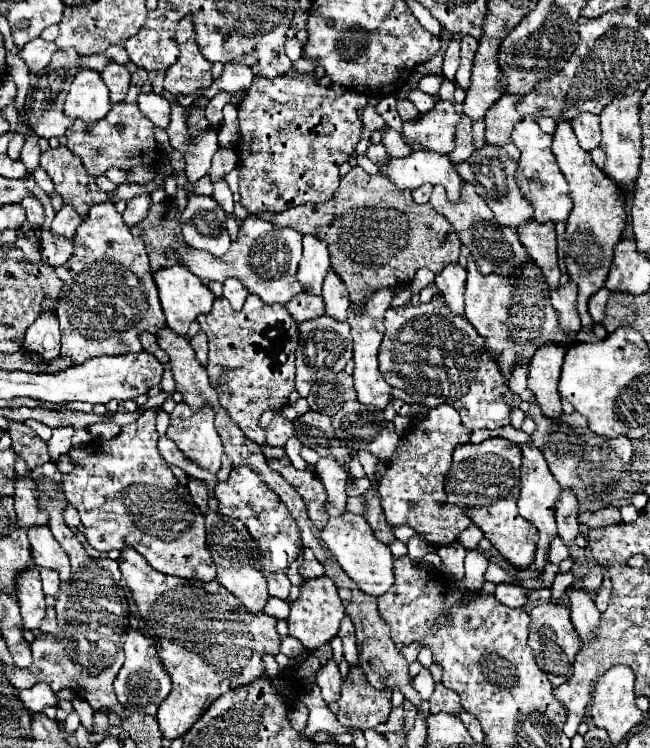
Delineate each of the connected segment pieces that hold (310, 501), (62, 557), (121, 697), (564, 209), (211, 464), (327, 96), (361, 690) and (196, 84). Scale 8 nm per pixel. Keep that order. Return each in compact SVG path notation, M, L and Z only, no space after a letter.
M288 457L268 461L270 469L280 473L304 499L310 519L318 529L323 529L329 519L326 511L326 491L322 481L312 471L298 471L292 467Z
M34 527L28 533L30 537L30 551L34 557L34 563L38 567L46 569L58 569L62 583L68 583L70 577L70 559L68 555L60 549L60 543L52 537L50 527Z
M128 629L126 643L124 643L124 653L126 653L126 661L124 661L120 673L118 673L116 681L114 681L118 701L124 703L126 709L156 715L156 709L160 707L160 703L170 693L172 683L170 683L168 673L164 671L164 665L162 665L162 661L158 657L158 651L156 651L154 643L148 637L144 637L140 631Z
M526 117L526 119L522 119L514 127L512 141L520 149L520 153L522 153L520 165L518 165L518 171L516 171L516 181L518 181L518 187L520 187L522 195L534 207L534 221L538 221L538 223L546 223L546 221L558 223L558 221L566 219L568 213L570 213L570 209L572 209L572 199L568 195L566 179L560 173L560 169L556 165L556 159L552 155L552 149L550 149L552 135L542 133L540 127L538 127L538 123L532 121L530 117Z
M176 403L170 413L166 437L196 465L210 473L220 471L222 441L214 429L214 411L210 405L194 411L186 403Z
M294 71L282 77L266 79L254 77L252 87L246 91L244 99L238 103L240 113L240 141L236 151L240 153L240 205L252 213L282 213L290 207L314 201L330 201L338 189L338 167L354 153L360 141L362 121L358 111L366 105L366 95L356 91L346 91L344 95L334 95L334 91L320 87L318 79L312 75L298 75Z
M352 665L348 675L344 677L342 681L342 695L338 699L338 705L340 705L340 711L338 711L338 721L342 725L350 725L354 729L376 729L380 723L386 723L386 719L389 716L389 710L391 710L391 691L390 690L378 690L374 689L368 681L366 681L366 675L362 673L360 665Z
M184 17L178 23L176 43L180 49L178 61L166 71L164 89L170 93L192 93L204 87L210 87L212 77L212 63L206 61L196 45L196 33L192 17Z

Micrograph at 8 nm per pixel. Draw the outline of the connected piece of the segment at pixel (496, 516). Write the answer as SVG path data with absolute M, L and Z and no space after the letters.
M494 437L478 445L466 443L454 449L452 465L446 471L446 495L452 505L466 511L472 523L484 533L484 537L500 551L500 555L516 569L528 569L534 561L538 533L532 523L520 517L516 509L520 493L520 449L516 443Z

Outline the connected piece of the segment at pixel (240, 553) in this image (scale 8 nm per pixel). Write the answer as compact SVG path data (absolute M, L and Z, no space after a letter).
M208 509L204 521L206 521L206 531L208 531L206 543L210 549L210 555L216 563L216 569L218 569L216 581L222 587L226 587L232 595L236 595L248 611L252 611L252 613L262 611L262 607L266 605L270 595L268 595L266 579L256 567L260 553L256 549L254 539L250 537L250 533L244 529L244 523L238 519L230 519L226 515L220 515L218 511L212 511L212 509Z

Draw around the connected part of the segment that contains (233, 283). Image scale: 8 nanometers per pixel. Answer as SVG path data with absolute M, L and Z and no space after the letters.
M226 279L222 297L228 299L228 303L230 303L230 307L234 311L240 311L244 301L246 301L246 297L248 297L248 291L246 291L246 287L238 279Z

